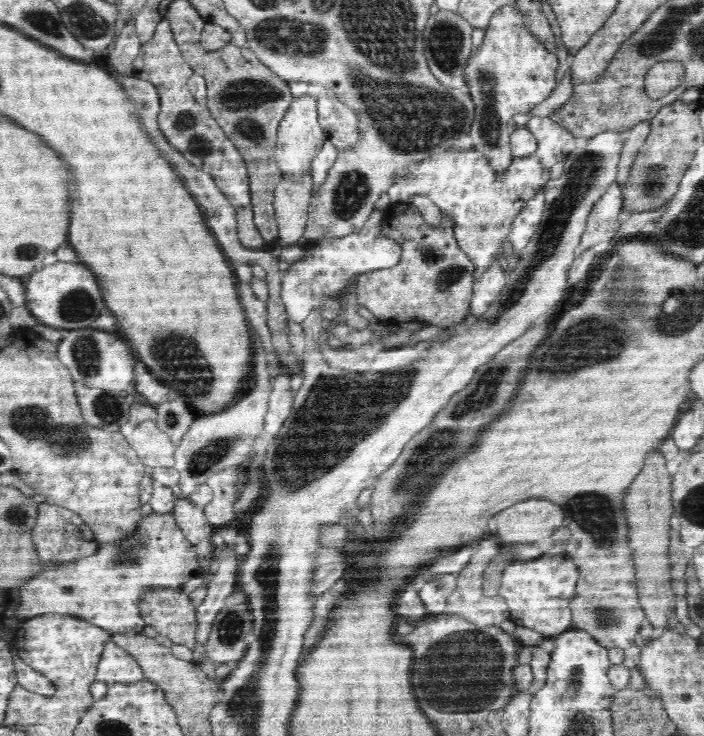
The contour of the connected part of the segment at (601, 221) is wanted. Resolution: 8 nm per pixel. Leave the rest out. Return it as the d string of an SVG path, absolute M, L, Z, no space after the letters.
M618 182L611 184L596 202L586 220L578 252L587 248L600 249L607 245L619 229L618 216L623 210L623 190Z

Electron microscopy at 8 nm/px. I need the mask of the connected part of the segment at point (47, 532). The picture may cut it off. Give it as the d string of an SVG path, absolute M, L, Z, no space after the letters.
M50 503L39 504L37 521L31 533L40 559L40 566L42 566L42 572L54 570L58 566L64 566L68 562L78 560L78 558L92 556L98 550L99 541L96 540L92 529L84 523L78 514Z

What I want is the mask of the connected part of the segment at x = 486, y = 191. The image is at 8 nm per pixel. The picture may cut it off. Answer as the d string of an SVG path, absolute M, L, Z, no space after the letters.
M532 116L525 126L536 138L537 148L528 156L514 157L502 174L496 174L488 158L474 147L464 150L456 146L416 163L411 167L409 177L398 179L387 190L392 203L407 202L414 194L426 195L439 206L443 215L454 221L454 237L474 263L474 282L499 257L512 221L526 202L553 177L554 164L562 162L576 148L569 130L550 117Z

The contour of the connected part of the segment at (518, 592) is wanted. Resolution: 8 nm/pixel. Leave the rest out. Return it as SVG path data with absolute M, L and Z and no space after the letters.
M540 556L526 562L514 562L504 568L500 596L506 600L512 620L518 626L532 628L546 636L562 634L572 626L572 614L568 608L574 596L574 586L578 580L578 568L568 556Z

